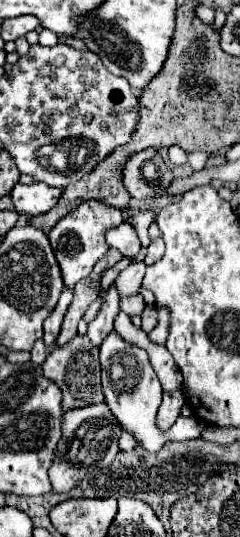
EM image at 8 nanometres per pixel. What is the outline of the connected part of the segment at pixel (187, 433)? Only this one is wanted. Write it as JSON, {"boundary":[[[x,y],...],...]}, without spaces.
{"boundary":[[[115,329],[105,335],[101,343],[101,383],[103,383],[103,393],[105,393],[105,403],[109,405],[111,413],[117,417],[117,421],[131,431],[137,441],[147,449],[147,451],[159,451],[165,441],[187,441],[187,439],[197,439],[201,437],[201,431],[205,429],[206,424],[197,419],[194,415],[191,417],[179,416],[173,427],[169,431],[159,431],[155,427],[155,413],[157,407],[161,405],[161,383],[149,363],[147,351],[141,347],[127,343]]]}

